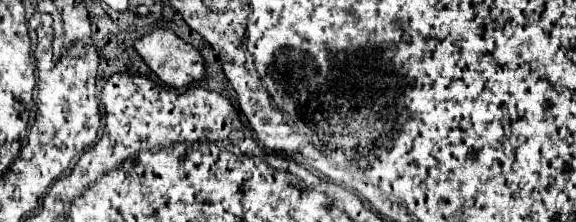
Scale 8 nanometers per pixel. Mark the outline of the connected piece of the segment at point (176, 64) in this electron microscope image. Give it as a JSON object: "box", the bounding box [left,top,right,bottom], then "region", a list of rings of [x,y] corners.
{"box":[133,27,203,87],"region":[[[153,27],[147,35],[143,35],[141,39],[137,39],[133,43],[135,51],[143,57],[143,61],[149,65],[149,69],[169,87],[191,87],[193,83],[199,83],[203,81],[203,57],[201,53],[185,43],[181,37],[177,37],[171,29],[163,29],[163,27]]]}

